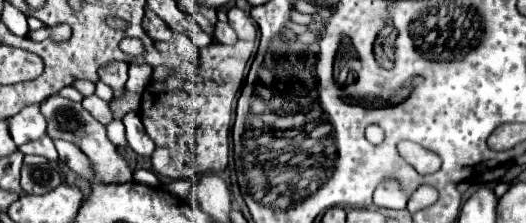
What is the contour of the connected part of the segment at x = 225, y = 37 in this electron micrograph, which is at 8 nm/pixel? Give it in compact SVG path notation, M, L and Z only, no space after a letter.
M218 23L214 35L218 37L220 43L226 43L226 45L234 45L236 43L236 33L232 31L232 27L228 23Z

